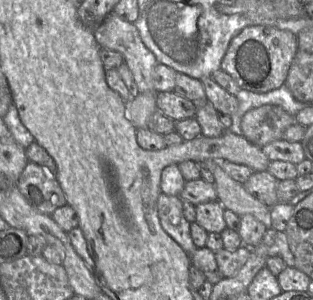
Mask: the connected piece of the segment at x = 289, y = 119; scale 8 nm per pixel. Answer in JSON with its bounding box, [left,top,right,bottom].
[241,105,296,148]

